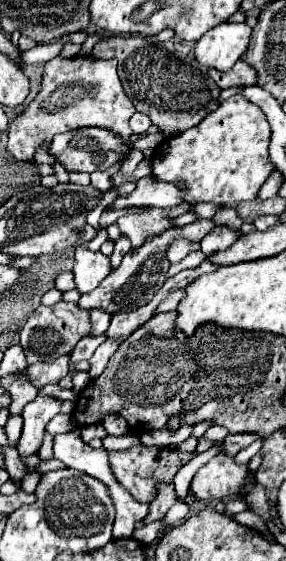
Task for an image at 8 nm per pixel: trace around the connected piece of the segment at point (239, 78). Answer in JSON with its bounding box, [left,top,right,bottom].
[209,61,257,89]

